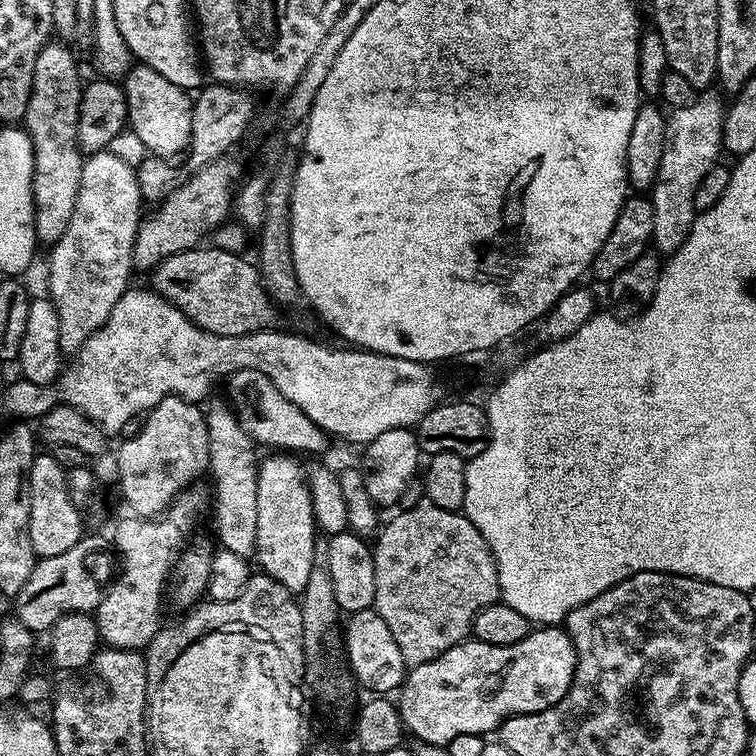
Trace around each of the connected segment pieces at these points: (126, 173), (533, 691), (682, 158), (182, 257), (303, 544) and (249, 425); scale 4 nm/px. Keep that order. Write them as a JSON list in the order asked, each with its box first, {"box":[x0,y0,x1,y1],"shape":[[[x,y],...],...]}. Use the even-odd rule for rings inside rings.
[{"box":[48,150,142,353],"shape":[[[112,150],[93,152],[84,160],[82,178],[78,186],[78,202],[74,214],[70,214],[70,226],[57,244],[51,245],[52,257],[48,260],[48,292],[58,310],[58,334],[61,353],[79,353],[85,342],[110,318],[118,298],[128,291],[134,265],[134,242],[142,219],[140,181],[135,167],[132,168]]]},{"box":[398,626,576,745],"shape":[[[540,626],[529,631],[522,642],[510,646],[494,646],[475,638],[455,644],[438,658],[425,664],[417,664],[405,675],[403,687],[399,689],[398,707],[405,729],[412,732],[422,744],[448,745],[458,734],[495,733],[511,716],[525,716],[553,708],[570,690],[576,677],[576,647],[567,631],[560,626]]]},{"box":[650,94,726,254],"shape":[[[700,94],[686,107],[677,107],[667,117],[668,141],[664,144],[662,166],[650,192],[654,210],[652,244],[660,254],[671,254],[686,242],[698,209],[696,195],[711,168],[717,167],[724,142],[726,104],[712,94]]]},{"box":[150,246,274,336],"shape":[[[215,246],[204,247],[187,248],[185,252],[174,254],[157,264],[150,272],[151,291],[171,302],[178,310],[182,310],[182,314],[193,320],[200,327],[200,331],[210,332],[213,336],[245,336],[261,331],[262,326],[267,325],[264,323],[272,316],[274,304],[268,298],[268,291],[264,289],[259,267],[253,261],[251,264],[250,261],[243,260],[243,255],[227,252],[226,249]]]},{"box":[254,454,318,594],"shape":[[[268,454],[268,456],[259,461],[260,469],[258,470],[258,538],[256,539],[256,554],[254,557],[255,563],[260,563],[259,571],[276,579],[282,586],[289,589],[293,594],[303,593],[306,582],[310,582],[310,570],[314,566],[314,548],[318,537],[318,529],[316,527],[316,515],[312,509],[312,492],[308,489],[308,478],[306,468],[299,464],[297,457],[292,454]]]},{"box":[227,368,330,454],"shape":[[[240,368],[227,377],[227,384],[229,390],[236,394],[236,408],[241,424],[257,445],[269,444],[272,447],[269,449],[272,450],[291,450],[301,454],[300,452],[320,452],[330,443],[328,433],[310,422],[310,418],[302,414],[302,410],[298,410],[298,406],[294,406],[294,402],[290,402],[286,394],[282,394],[282,390],[278,390],[278,386],[274,386],[274,382],[270,382],[270,378],[262,374],[262,370]]]}]

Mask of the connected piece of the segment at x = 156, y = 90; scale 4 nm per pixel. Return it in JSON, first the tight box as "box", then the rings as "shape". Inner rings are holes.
{"box":[122,62,193,158],"shape":[[[136,62],[124,73],[122,87],[128,95],[128,124],[130,132],[137,136],[151,155],[156,158],[172,158],[185,151],[192,142],[193,97],[183,88],[176,88],[158,70]]]}

